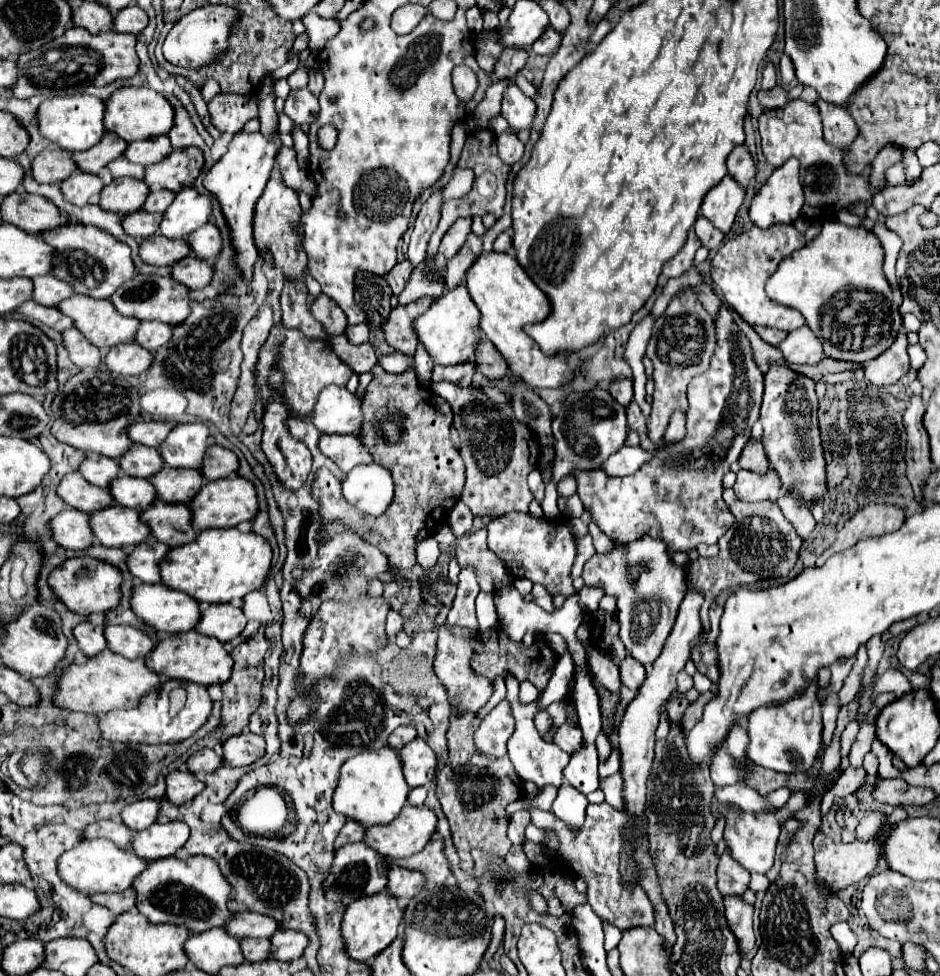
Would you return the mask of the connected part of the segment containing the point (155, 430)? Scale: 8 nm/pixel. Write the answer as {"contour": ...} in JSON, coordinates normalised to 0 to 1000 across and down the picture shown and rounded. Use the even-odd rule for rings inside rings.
{"contour":[[[149,430],[138,439],[138,449],[145,455],[168,459],[168,455],[172,455],[172,451],[177,451],[177,447],[181,445],[183,436],[185,436],[185,432],[164,432],[164,430],[155,432],[155,430]]]}

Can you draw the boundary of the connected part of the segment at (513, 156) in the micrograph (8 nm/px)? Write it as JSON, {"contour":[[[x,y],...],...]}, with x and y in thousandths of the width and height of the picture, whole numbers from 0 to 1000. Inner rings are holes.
{"contour":[[[540,133],[540,135],[532,137],[532,139],[528,141],[528,148],[530,148],[530,158],[532,158],[532,162],[534,162],[540,170],[549,168],[549,166],[555,162],[555,158],[557,158],[557,148],[551,143],[551,139],[549,139],[547,133]]]}

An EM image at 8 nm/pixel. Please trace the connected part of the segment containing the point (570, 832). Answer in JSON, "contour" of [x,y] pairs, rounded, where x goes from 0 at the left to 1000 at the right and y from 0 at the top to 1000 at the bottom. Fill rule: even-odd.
{"contour":[[[626,824],[623,840],[617,848],[611,848],[596,838],[589,838],[587,832],[579,832],[572,828],[564,830],[566,844],[579,850],[585,850],[594,857],[596,869],[594,879],[604,883],[604,887],[623,904],[626,924],[630,932],[640,941],[657,949],[660,953],[677,951],[677,949],[694,949],[696,947],[696,930],[687,918],[687,914],[676,907],[662,907],[660,893],[660,871],[662,871],[662,844],[666,844],[666,832],[655,830],[653,826],[640,824]],[[674,910],[674,914],[670,914]]]}

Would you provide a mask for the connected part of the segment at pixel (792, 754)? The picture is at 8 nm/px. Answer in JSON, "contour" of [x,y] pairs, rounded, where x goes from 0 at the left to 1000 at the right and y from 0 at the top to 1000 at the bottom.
{"contour":[[[870,693],[866,695],[866,701],[857,705],[857,711],[853,711],[853,715],[840,717],[840,721],[806,725],[798,732],[796,777],[802,783],[834,793],[857,791],[864,787],[870,768],[874,764],[874,721],[868,715],[868,707],[870,707]]]}

